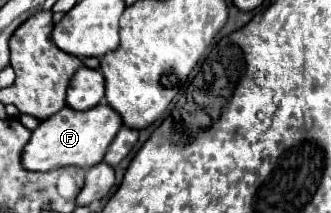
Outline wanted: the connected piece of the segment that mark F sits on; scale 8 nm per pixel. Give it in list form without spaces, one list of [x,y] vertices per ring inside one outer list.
[[[105,103],[87,111],[73,111],[69,107],[63,107],[59,113],[41,121],[39,127],[31,133],[31,139],[23,147],[21,163],[27,171],[35,173],[47,173],[69,165],[89,169],[103,161],[107,147],[111,145],[121,127],[121,117]]]

